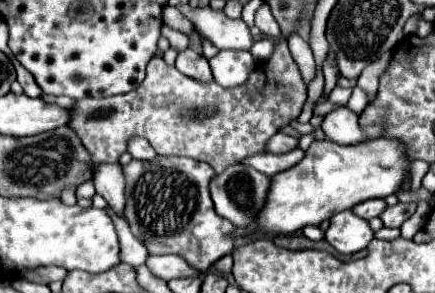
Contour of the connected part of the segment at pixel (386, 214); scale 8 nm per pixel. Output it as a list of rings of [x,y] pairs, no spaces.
[[[397,203],[395,207],[387,207],[379,219],[383,221],[385,227],[401,227],[405,219],[409,219],[415,213],[415,203]]]

